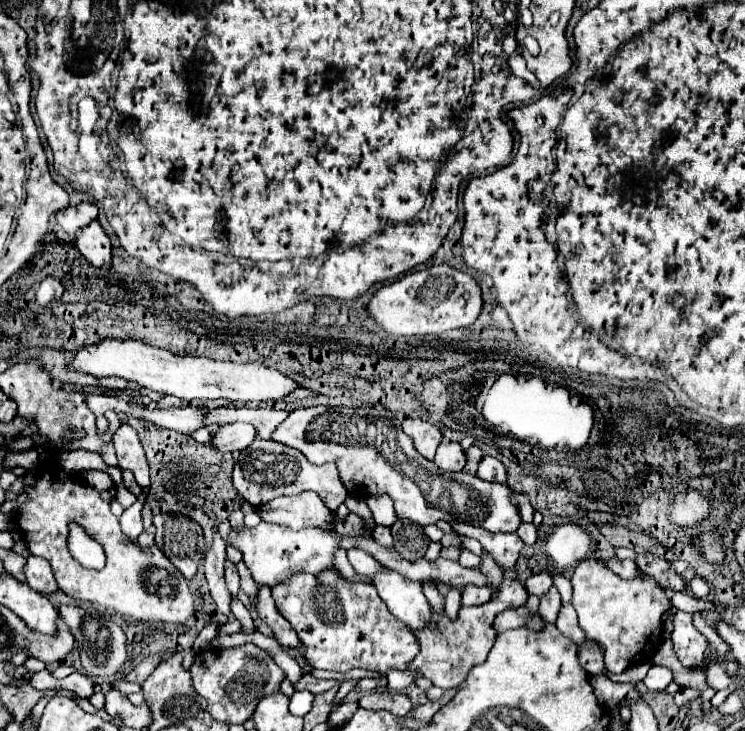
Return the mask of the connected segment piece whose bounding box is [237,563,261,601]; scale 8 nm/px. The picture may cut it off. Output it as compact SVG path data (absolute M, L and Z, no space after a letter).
M237 563L237 569L239 569L239 575L241 575L241 589L255 601L257 599L257 593L259 593L259 583L251 577L249 569L245 567L245 563Z

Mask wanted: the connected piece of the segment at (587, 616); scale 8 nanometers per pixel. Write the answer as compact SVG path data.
M585 559L573 571L571 585L579 627L591 641L597 641L605 647L605 665L611 673L623 673L645 653L647 657L653 657L661 643L663 613L671 607L671 601L665 597L663 589L651 581L651 577L641 575L639 579L625 581L603 563Z

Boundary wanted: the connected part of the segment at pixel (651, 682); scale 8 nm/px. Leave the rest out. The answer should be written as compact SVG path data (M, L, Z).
M653 665L647 673L647 677L643 679L643 683L651 689L651 691L663 691L667 689L667 685L673 681L673 673L667 667L661 665Z

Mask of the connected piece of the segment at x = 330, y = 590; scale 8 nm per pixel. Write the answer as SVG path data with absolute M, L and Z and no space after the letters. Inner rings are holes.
M337 569L335 573L323 573L319 581L315 581L315 577L311 575L295 575L291 577L291 581L285 581L283 585L275 585L271 591L279 613L293 625L301 643L305 645L307 649L305 659L317 669L349 671L361 667L385 675L389 669L407 669L407 665L419 653L417 637L399 619L395 619L389 613L377 589L365 583L349 583L337 573Z

